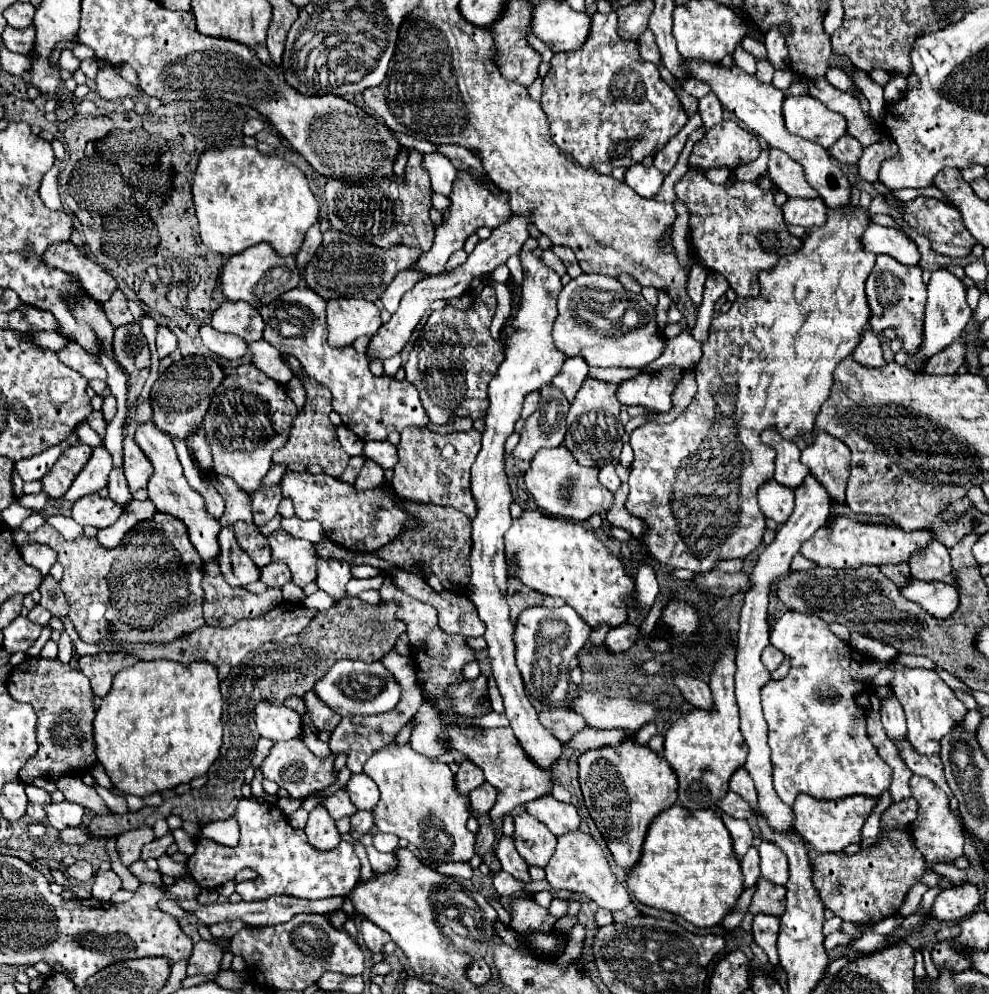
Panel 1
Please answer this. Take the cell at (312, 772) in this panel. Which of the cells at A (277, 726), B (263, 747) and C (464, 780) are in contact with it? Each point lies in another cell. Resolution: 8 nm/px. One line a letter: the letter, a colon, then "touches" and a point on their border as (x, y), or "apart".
A: touches (287, 740)
B: touches (266, 755)
C: apart

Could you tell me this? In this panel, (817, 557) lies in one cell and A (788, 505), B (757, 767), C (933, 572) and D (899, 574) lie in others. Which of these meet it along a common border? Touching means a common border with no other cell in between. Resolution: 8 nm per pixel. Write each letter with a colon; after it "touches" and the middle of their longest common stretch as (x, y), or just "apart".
A: apart
B: touches (812, 535)
C: touches (920, 550)
D: touches (893, 563)

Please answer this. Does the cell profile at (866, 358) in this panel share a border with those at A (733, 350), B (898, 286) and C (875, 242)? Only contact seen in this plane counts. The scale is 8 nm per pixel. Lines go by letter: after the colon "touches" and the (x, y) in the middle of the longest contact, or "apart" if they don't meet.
A: touches (859, 340)
B: touches (874, 331)
C: apart

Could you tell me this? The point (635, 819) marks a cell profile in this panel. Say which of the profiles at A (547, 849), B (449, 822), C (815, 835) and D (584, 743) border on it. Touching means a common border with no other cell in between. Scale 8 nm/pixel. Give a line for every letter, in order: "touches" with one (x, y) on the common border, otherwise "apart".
A: apart
B: apart
C: apart
D: touches (607, 746)

